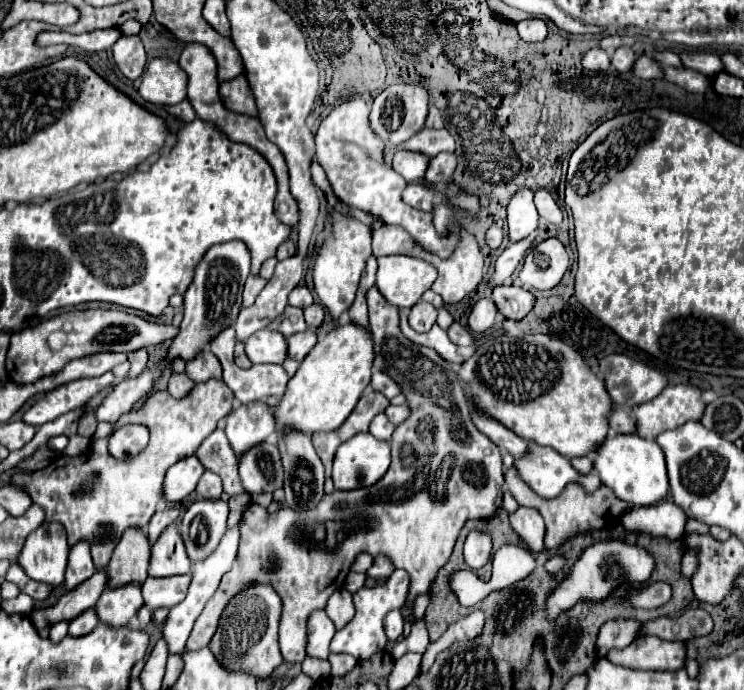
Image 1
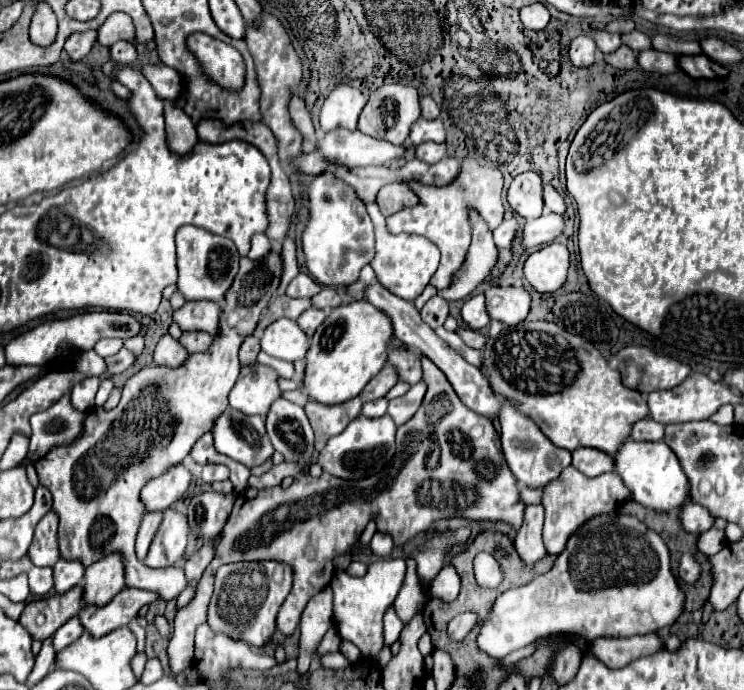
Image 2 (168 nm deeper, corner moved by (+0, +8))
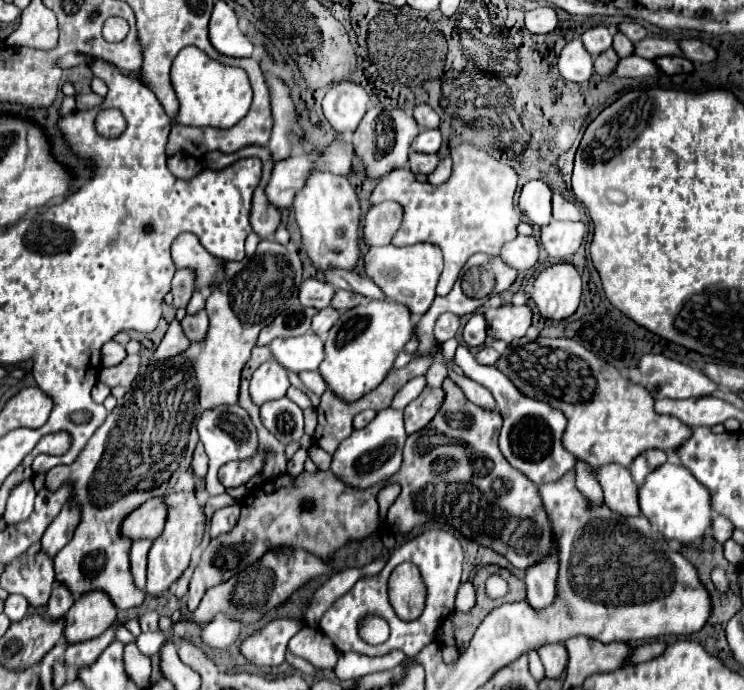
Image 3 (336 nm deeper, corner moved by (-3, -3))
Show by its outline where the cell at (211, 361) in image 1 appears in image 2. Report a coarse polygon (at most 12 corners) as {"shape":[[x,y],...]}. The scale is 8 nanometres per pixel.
{"shape":[[183,332],[187,354],[207,352],[213,338],[205,332]]}

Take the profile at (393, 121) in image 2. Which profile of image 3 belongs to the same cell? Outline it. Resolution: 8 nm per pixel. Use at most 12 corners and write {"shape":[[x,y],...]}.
{"shape":[[370,109],[354,153],[378,181],[406,167],[418,133],[412,115]]}

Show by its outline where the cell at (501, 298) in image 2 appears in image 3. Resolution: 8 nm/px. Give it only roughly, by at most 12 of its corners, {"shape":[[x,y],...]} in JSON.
{"shape":[[528,305],[486,309],[492,339],[524,337],[532,323]]}

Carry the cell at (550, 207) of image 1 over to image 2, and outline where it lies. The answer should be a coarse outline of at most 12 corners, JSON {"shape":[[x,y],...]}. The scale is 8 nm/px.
{"shape":[[543,186],[543,202],[549,212],[565,214],[565,202],[553,186]]}

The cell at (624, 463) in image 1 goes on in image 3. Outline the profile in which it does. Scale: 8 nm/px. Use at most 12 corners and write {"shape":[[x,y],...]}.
{"shape":[[664,463],[638,491],[642,515],[668,539],[700,541],[710,491]]}

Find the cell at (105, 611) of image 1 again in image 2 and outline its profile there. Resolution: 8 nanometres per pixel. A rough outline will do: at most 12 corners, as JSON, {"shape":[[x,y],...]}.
{"shape":[[125,586],[105,606],[79,612],[87,632],[127,626],[153,592]]}

